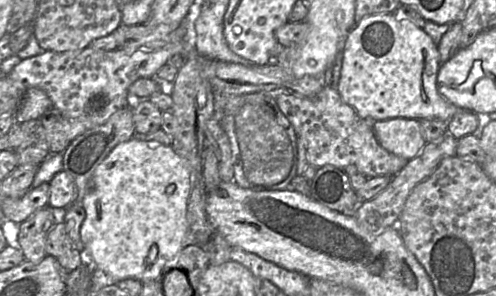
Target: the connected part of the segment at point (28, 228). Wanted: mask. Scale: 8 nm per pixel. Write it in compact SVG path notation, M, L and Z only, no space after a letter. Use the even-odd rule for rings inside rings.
M48 205L18 224L18 244L25 260L38 263L47 256L46 238L53 226L63 221L62 211Z

